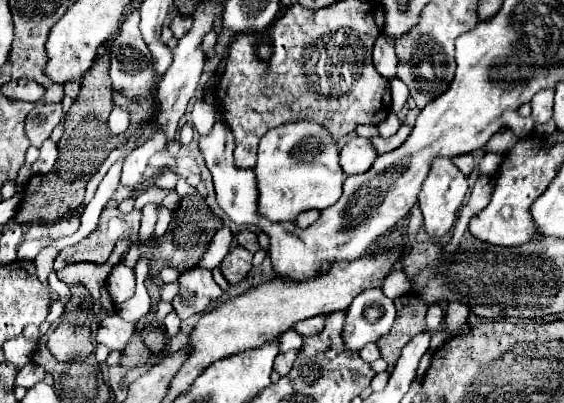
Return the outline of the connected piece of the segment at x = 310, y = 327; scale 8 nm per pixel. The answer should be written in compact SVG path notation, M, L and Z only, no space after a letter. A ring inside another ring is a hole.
M317 315L317 317L311 317L311 319L305 319L305 321L295 323L293 329L297 333L301 333L303 337L311 337L311 335L315 335L315 333L319 333L323 329L323 321L325 321L325 317L323 315Z

